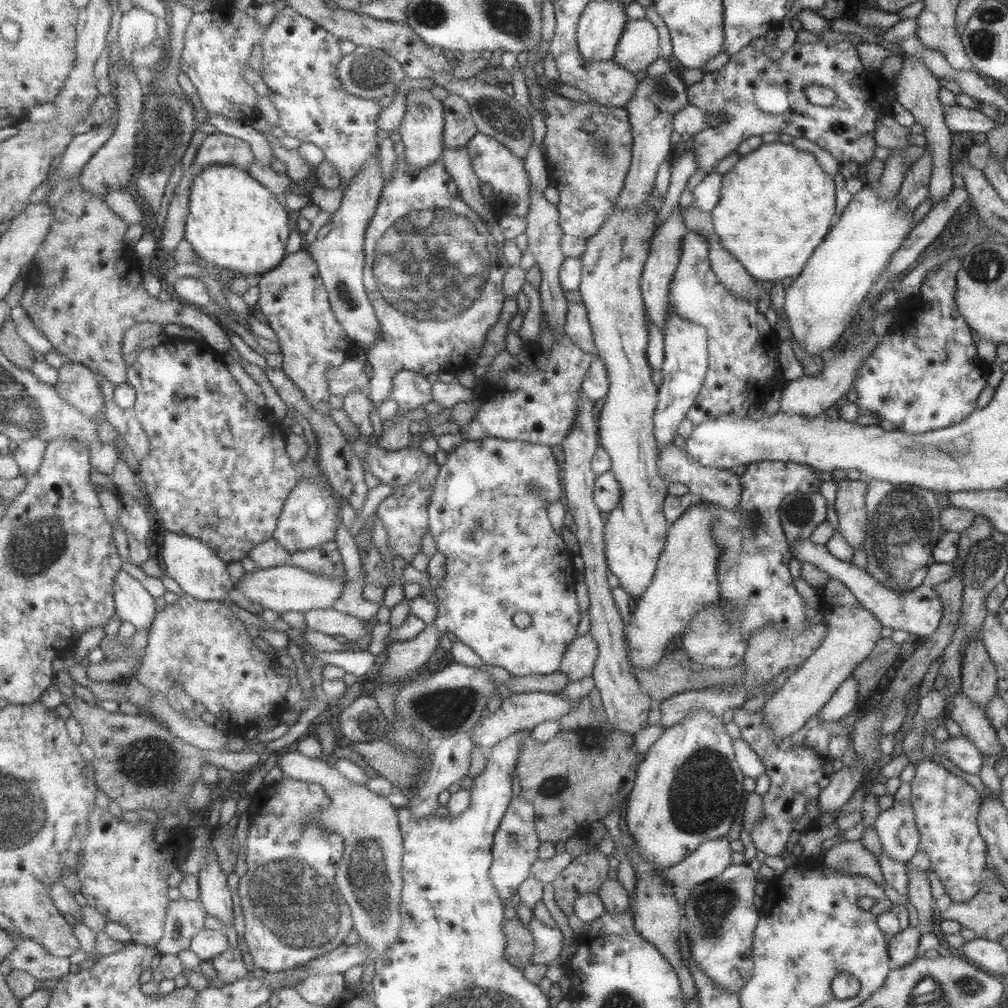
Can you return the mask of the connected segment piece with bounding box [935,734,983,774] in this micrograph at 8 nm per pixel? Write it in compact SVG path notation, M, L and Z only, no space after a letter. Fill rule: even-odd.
M959 734L957 736L949 736L939 744L936 749L937 753L952 761L959 770L967 772L967 774L977 774L981 768L981 752L977 750L965 736Z

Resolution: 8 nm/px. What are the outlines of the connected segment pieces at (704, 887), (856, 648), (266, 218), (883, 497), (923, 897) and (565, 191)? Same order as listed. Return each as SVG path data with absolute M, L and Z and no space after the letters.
M746 863L731 864L718 876L691 889L685 897L685 904L682 905L685 931L690 945L690 958L715 986L727 992L738 992L752 975L752 938L759 920L759 910L753 906L753 889L759 880L759 876Z
M835 605L829 614L825 614L825 620L829 626L821 644L761 707L763 722L773 730L773 738L777 738L777 741L794 736L807 719L817 714L839 684L850 676L881 638L879 620L861 606L852 608Z
M215 164L215 166L205 168L205 170L196 177L195 182L193 182L191 214L189 215L186 226L186 240L192 245L196 254L205 258L205 260L209 260L209 262L213 262L217 264L217 266L221 266L221 268L227 268L227 270L233 270L233 272L241 272L241 274L245 274L245 277L248 279L257 279L259 274L264 275L266 272L277 268L277 266L285 260L288 242L295 236L295 228L289 224L289 220L291 220L291 213L285 204L283 204L283 200L273 195L271 190L265 188L261 182L255 180L255 178L249 174L249 169L229 164Z
M865 478L867 491L865 491L865 538L862 544L867 566L865 572L869 573L885 588L895 592L907 592L918 587L926 580L927 567L933 564L931 552L935 543L942 537L939 522L940 507L937 505L937 494L919 486L911 484L891 484L890 482L877 481Z
M920 870L907 871L908 890L907 896L909 903L915 908L918 918L917 926L920 928L920 934L929 934L935 926L933 922L933 898L931 889L927 880L926 872Z
M545 90L545 126L547 136L543 140L552 182L559 189L560 225L565 235L589 239L601 230L605 220L615 209L616 200L623 190L624 180L632 162L632 128L624 107L603 106L595 102L583 102L565 98L555 91Z

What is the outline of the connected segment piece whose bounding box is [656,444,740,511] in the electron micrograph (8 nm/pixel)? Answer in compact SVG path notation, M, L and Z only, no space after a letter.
M656 444L656 446L658 451L657 471L667 484L685 484L689 492L692 492L695 498L701 501L721 505L729 511L739 509L740 478L734 474L733 470L717 470L697 464L686 455L684 450L674 444L665 444L665 446Z

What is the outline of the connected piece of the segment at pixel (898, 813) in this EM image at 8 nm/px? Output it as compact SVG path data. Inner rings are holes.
M910 801L893 802L889 810L876 816L873 827L891 860L905 864L918 851L919 836Z

